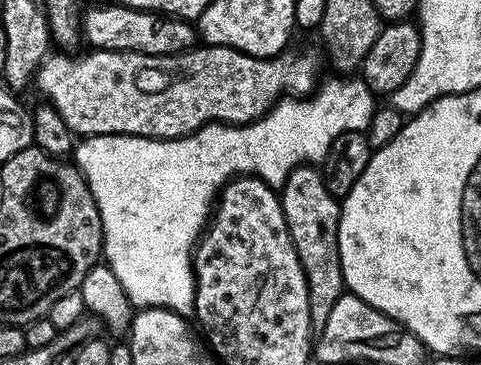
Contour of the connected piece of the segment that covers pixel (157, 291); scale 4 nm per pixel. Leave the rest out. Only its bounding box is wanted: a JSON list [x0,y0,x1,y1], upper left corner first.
[74,76,378,316]

